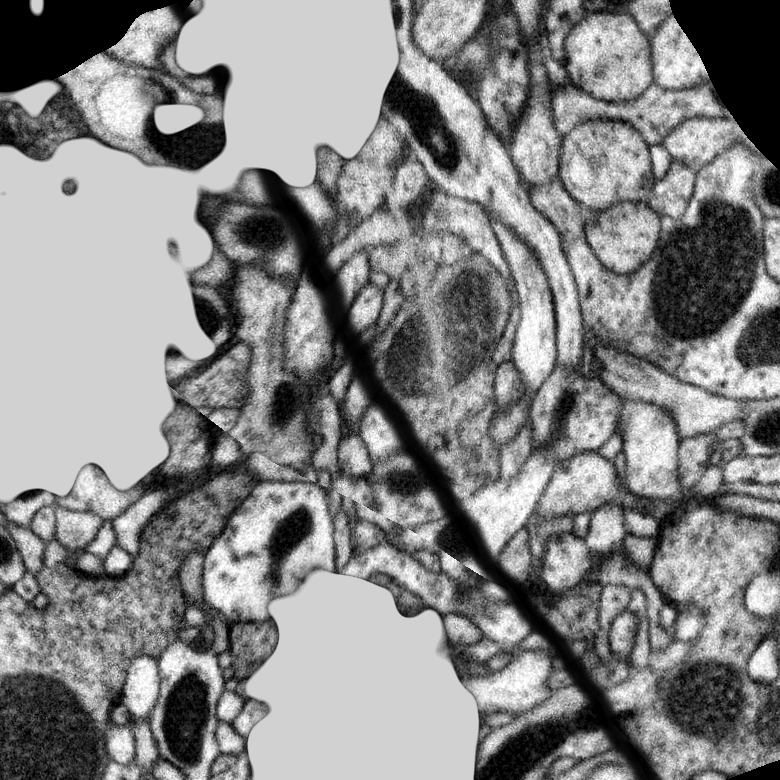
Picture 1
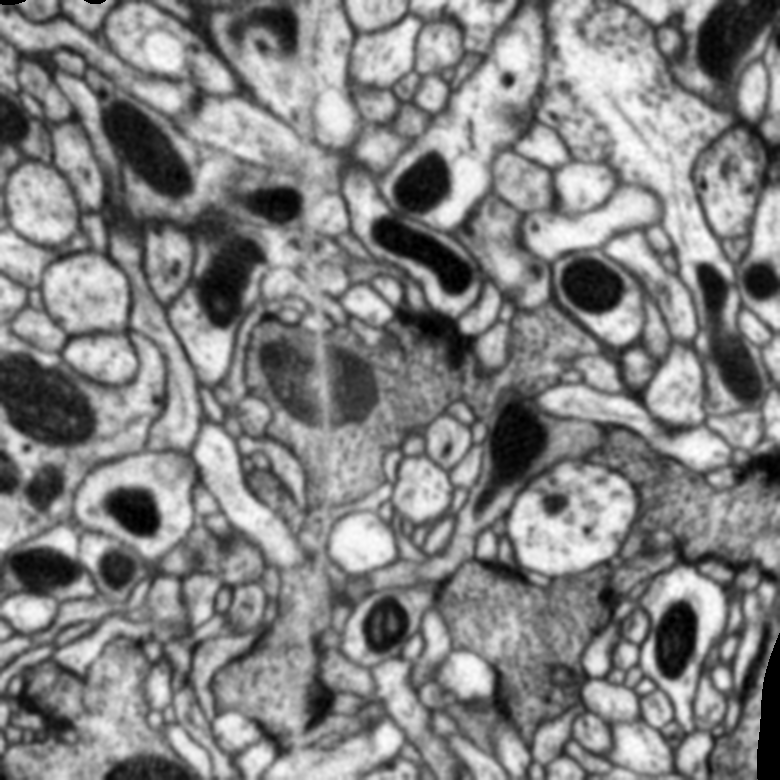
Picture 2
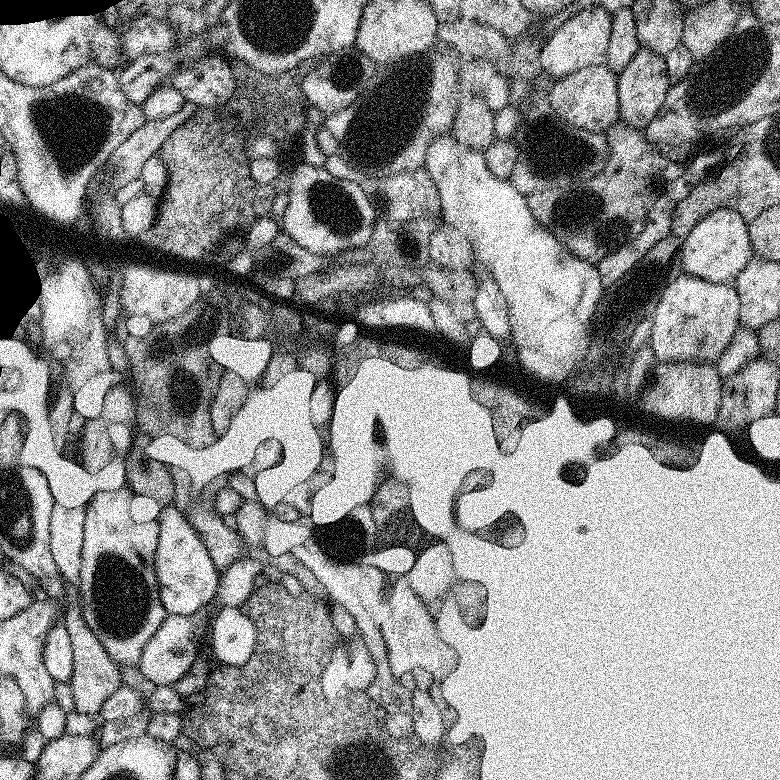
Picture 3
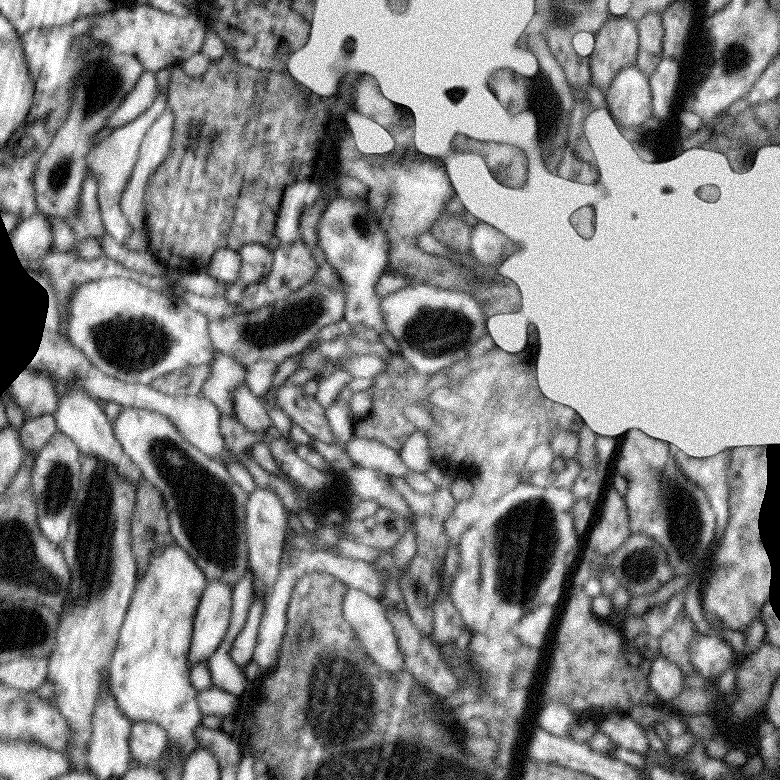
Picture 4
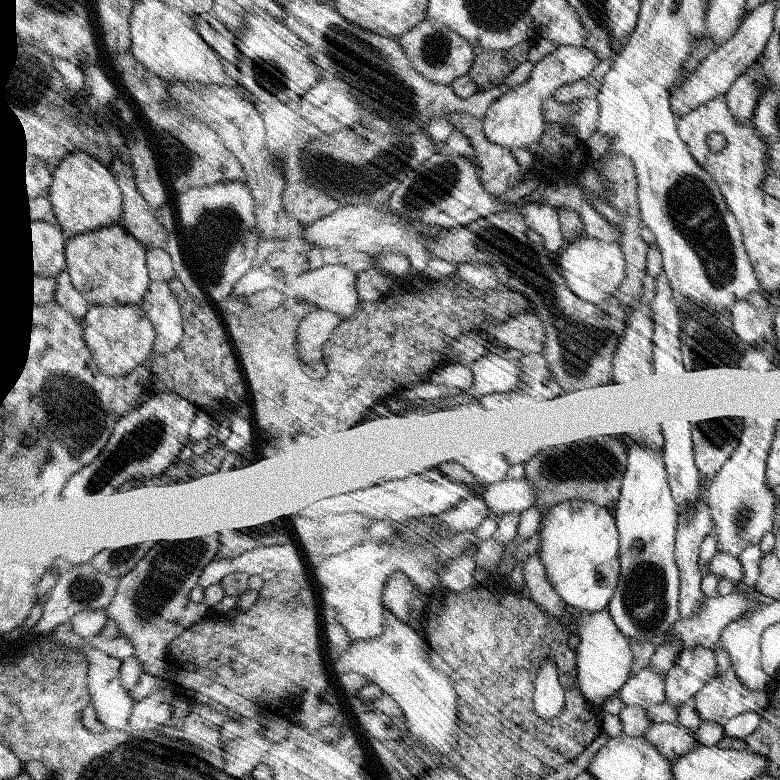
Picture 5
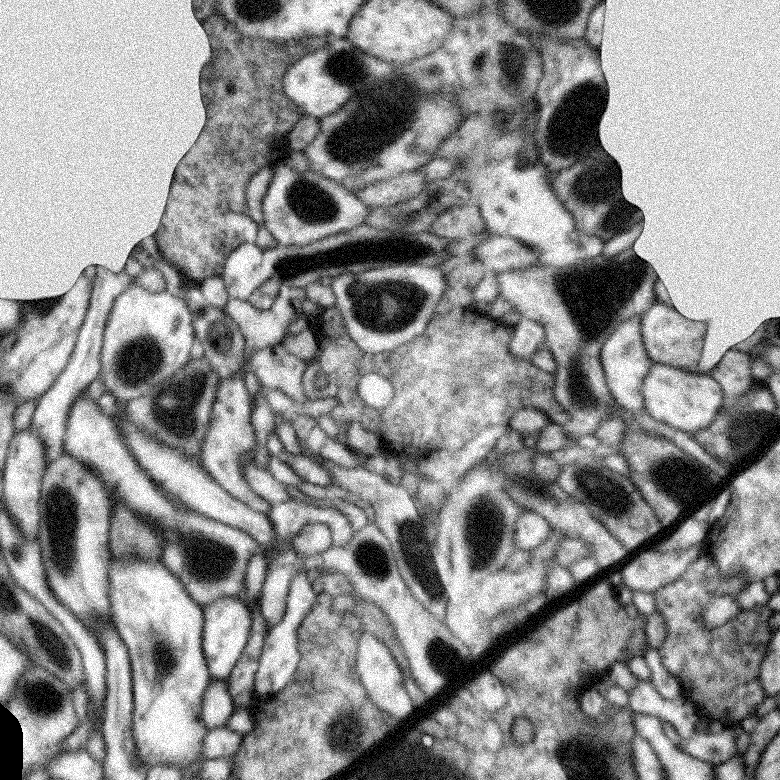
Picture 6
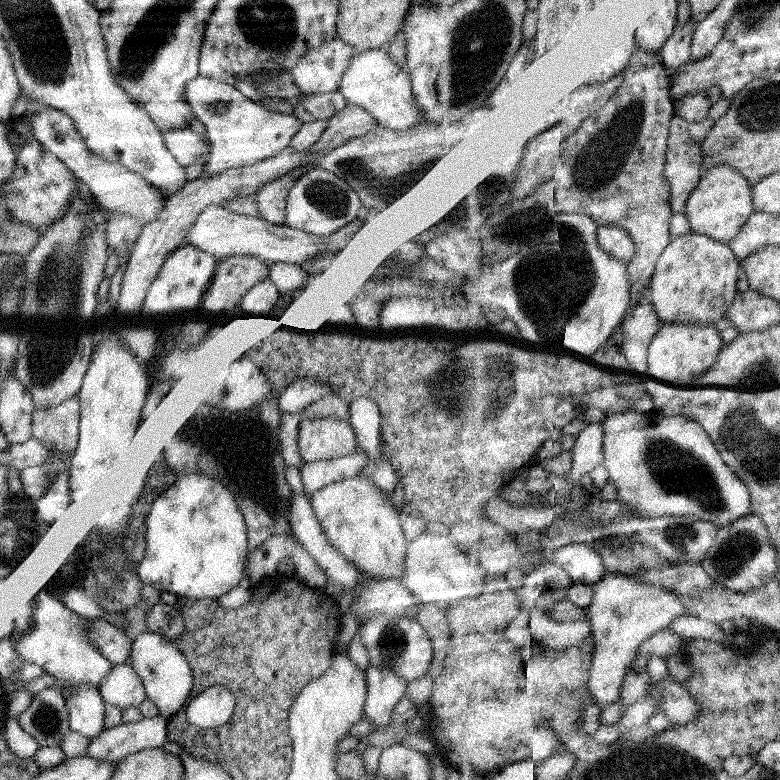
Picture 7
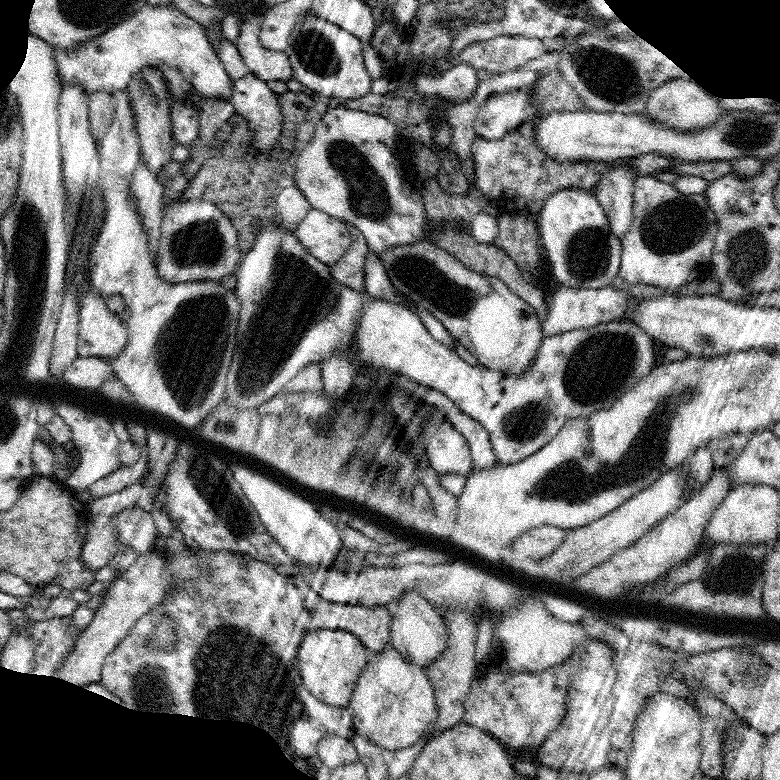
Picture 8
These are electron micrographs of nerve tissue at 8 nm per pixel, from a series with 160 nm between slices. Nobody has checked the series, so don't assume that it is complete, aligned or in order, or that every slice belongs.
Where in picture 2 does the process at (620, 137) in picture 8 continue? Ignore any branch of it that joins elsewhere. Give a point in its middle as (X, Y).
(674, 397)

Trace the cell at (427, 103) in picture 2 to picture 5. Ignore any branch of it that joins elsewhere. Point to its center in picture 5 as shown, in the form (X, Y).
(517, 117)

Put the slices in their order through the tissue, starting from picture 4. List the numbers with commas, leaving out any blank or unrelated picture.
4, 6, 3, 5, 7, 2, 1, 8

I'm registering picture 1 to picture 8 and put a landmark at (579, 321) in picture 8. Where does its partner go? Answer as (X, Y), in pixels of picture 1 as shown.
(243, 285)

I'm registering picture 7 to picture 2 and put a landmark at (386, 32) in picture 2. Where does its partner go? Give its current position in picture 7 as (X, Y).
(358, 38)

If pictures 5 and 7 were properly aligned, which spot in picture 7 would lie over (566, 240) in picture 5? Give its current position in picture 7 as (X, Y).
(186, 272)

